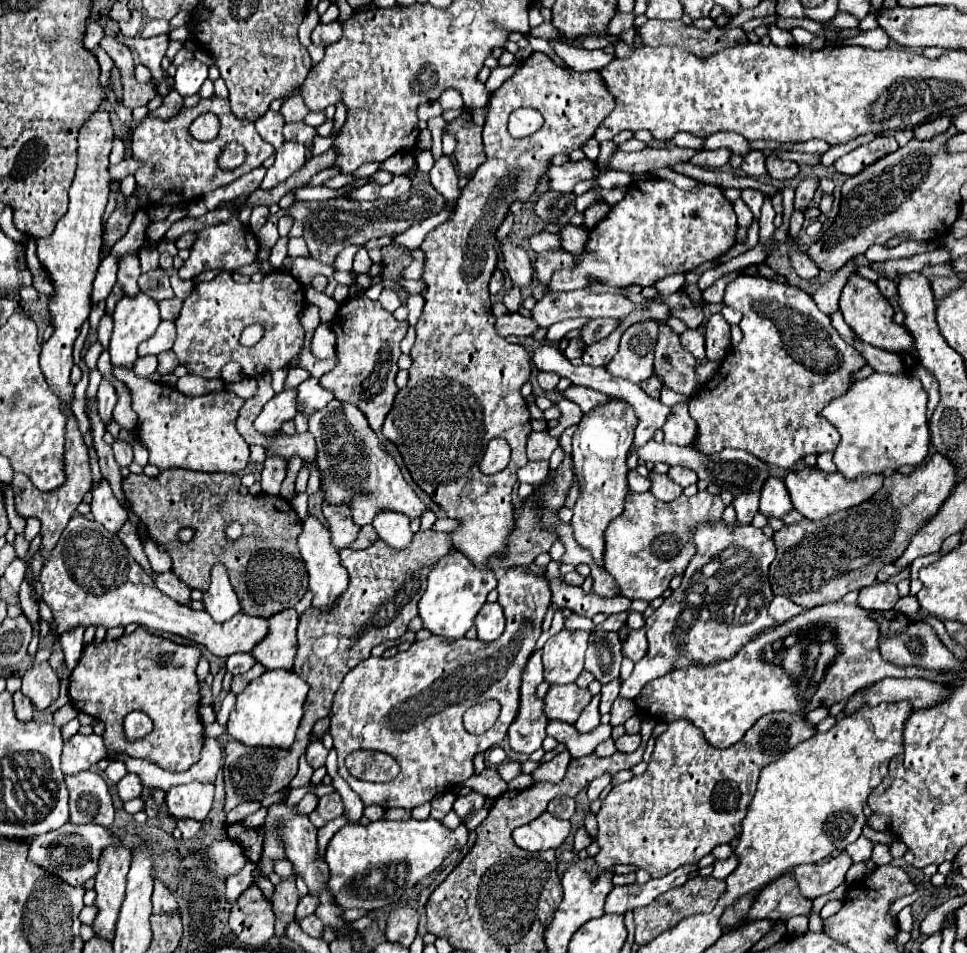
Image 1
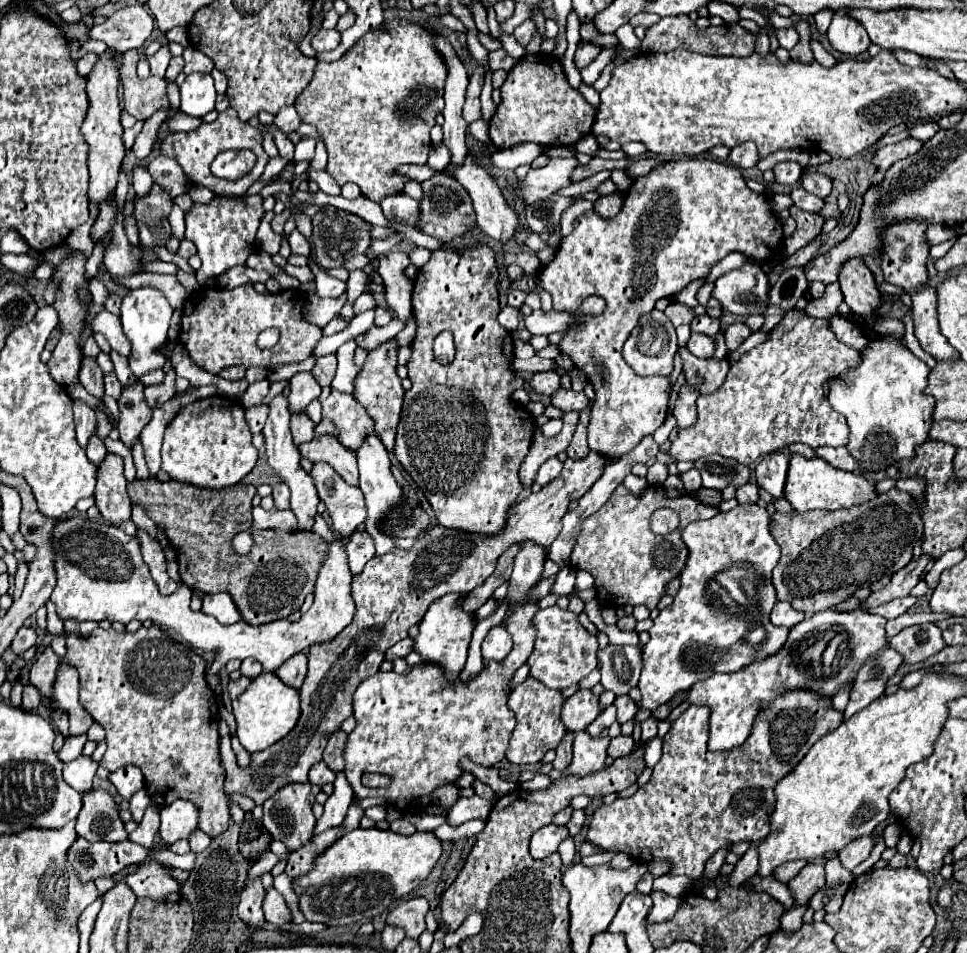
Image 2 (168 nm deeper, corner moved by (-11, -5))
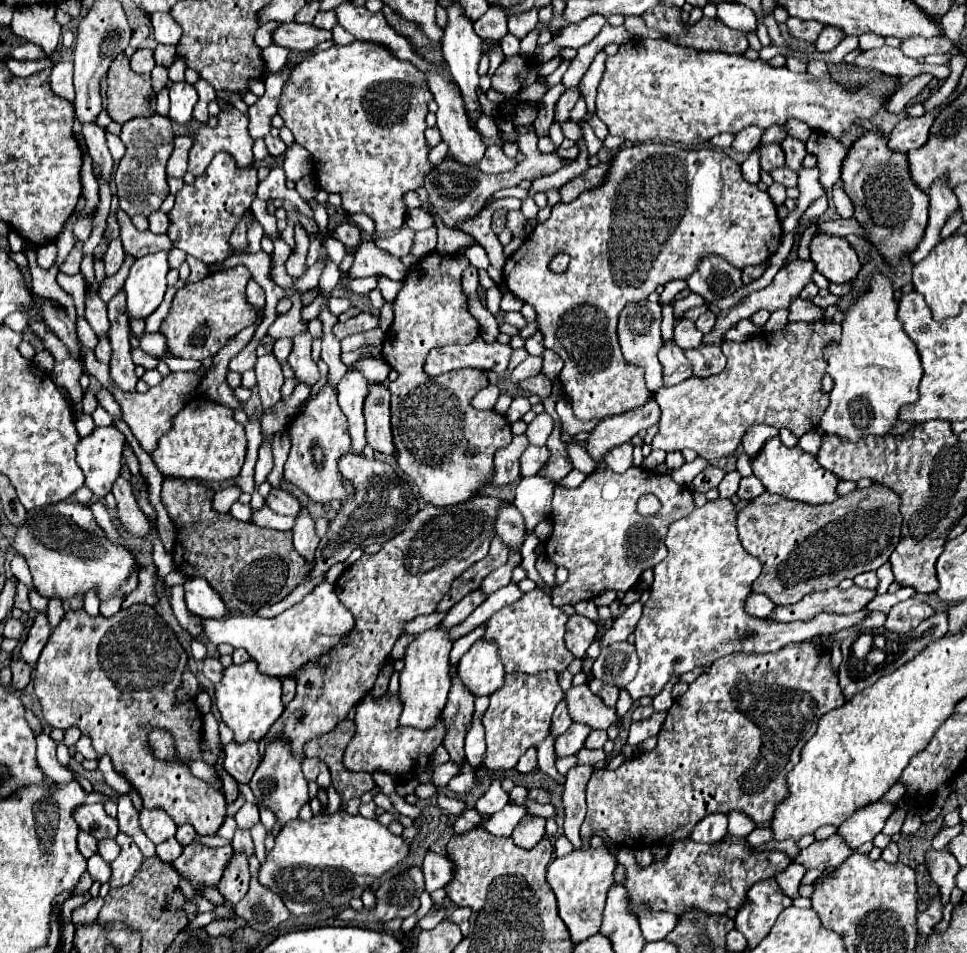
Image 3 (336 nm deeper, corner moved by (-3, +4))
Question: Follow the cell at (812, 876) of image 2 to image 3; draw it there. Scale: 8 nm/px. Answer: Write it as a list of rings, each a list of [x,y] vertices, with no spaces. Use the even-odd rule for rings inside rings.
[[[835,834],[827,840],[821,842],[813,842],[809,848],[803,848],[795,862],[805,866],[807,870],[817,868],[817,870],[825,870],[829,866],[841,866],[853,852],[847,850],[845,842]]]

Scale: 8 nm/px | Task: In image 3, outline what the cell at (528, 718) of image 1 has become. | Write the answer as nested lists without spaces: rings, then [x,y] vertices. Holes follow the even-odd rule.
[[[553,670],[533,678],[525,674],[507,674],[505,684],[491,694],[491,704],[483,716],[487,736],[487,754],[483,764],[491,770],[513,768],[527,748],[541,744],[549,736],[551,714],[563,698],[565,694]]]

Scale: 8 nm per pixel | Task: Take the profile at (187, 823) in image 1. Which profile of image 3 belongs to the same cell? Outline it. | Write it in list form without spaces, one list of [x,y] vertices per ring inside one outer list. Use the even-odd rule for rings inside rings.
[[[183,824],[183,826],[179,826],[179,828],[177,828],[175,838],[177,838],[177,842],[179,842],[181,846],[187,846],[187,844],[191,844],[191,842],[197,838],[197,832],[195,832],[195,828],[193,828],[193,826]]]

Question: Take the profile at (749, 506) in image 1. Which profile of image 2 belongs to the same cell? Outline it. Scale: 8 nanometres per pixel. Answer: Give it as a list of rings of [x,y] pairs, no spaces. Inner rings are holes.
[[[741,485],[735,493],[735,499],[741,503],[741,505],[753,505],[757,499],[759,499],[759,487],[757,485]]]

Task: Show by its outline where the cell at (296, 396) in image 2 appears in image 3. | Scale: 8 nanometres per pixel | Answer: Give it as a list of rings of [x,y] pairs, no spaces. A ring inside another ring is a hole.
[[[301,334],[301,336],[295,336],[293,338],[295,346],[293,346],[293,352],[289,354],[287,362],[291,366],[291,370],[295,372],[295,380],[297,382],[303,382],[307,386],[313,386],[317,380],[319,380],[319,372],[317,372],[317,364],[311,360],[311,334]]]

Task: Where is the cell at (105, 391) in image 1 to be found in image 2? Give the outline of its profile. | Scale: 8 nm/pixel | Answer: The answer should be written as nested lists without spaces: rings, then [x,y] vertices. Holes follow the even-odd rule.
[[[105,373],[103,379],[105,379],[105,393],[111,395],[111,397],[115,397],[115,399],[119,399],[121,389],[123,389],[121,383],[119,383],[119,379],[113,373]]]

